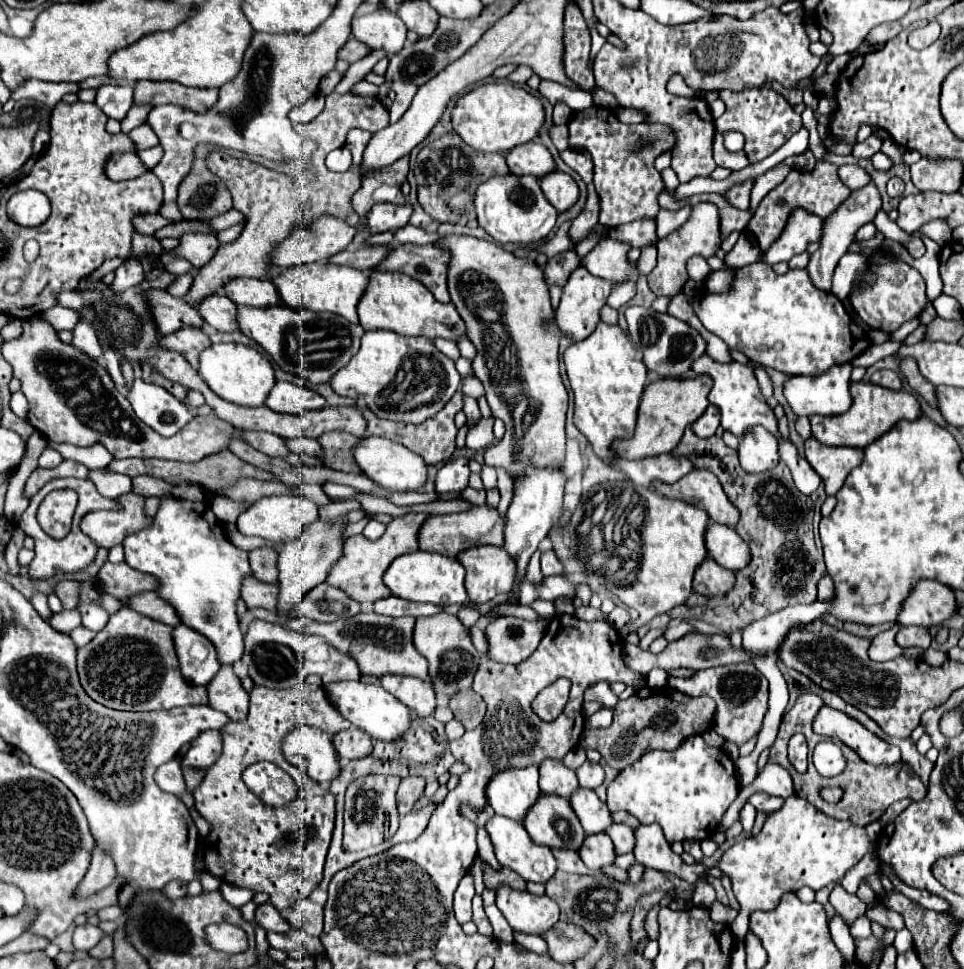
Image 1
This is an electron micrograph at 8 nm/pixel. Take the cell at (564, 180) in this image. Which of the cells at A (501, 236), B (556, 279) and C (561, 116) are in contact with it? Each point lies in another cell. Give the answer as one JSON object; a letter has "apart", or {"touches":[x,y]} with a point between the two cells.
{"A":{"touches":[546,198]},"B":"apart","C":"apart"}

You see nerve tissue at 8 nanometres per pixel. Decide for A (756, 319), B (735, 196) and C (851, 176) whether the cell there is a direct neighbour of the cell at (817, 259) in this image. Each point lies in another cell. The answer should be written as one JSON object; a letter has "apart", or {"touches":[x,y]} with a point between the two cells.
{"A":{"touches":[813,283]},"B":"apart","C":{"touches":[861,187]}}

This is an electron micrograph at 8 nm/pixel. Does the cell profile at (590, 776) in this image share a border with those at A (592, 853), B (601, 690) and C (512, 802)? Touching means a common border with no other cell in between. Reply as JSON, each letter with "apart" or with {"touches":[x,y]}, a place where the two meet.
{"A":"apart","B":"apart","C":"apart"}

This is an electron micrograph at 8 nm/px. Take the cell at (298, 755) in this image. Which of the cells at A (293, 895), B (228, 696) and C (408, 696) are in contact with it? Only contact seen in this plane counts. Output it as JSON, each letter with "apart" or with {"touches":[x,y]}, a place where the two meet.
{"A":{"touches":[294,763]},"B":"apart","C":"apart"}

